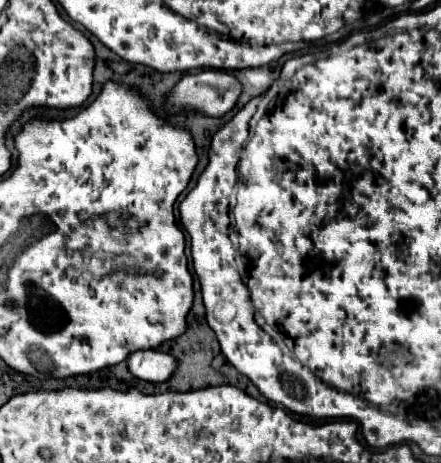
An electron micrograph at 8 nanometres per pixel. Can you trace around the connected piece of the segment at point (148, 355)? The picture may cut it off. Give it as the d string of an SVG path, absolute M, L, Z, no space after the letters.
M134 350L126 358L126 366L130 374L148 382L166 380L166 376L172 376L176 364L178 362L172 356L156 350Z

